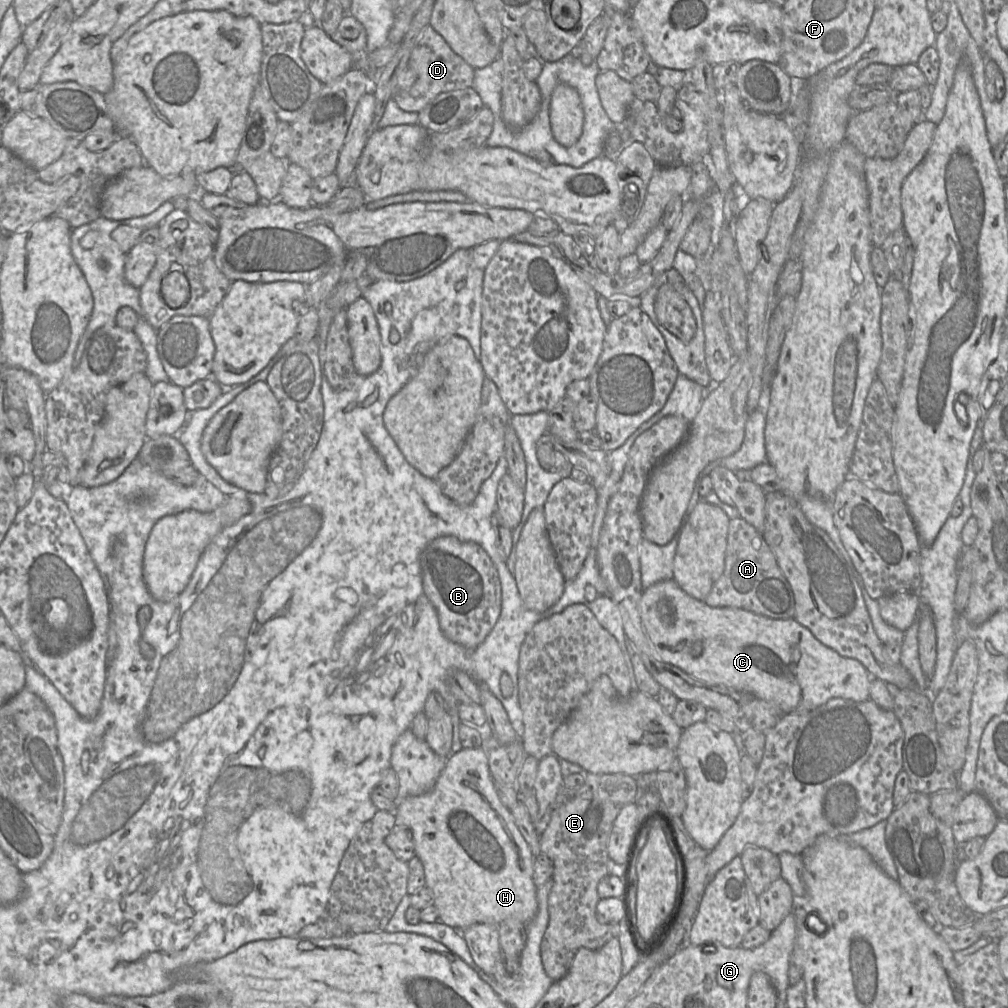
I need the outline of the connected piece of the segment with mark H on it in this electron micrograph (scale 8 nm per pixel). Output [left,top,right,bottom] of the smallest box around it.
[395,747,538,932]

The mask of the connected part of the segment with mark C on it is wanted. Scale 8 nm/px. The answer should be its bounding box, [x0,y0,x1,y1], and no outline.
[639,579,872,714]

